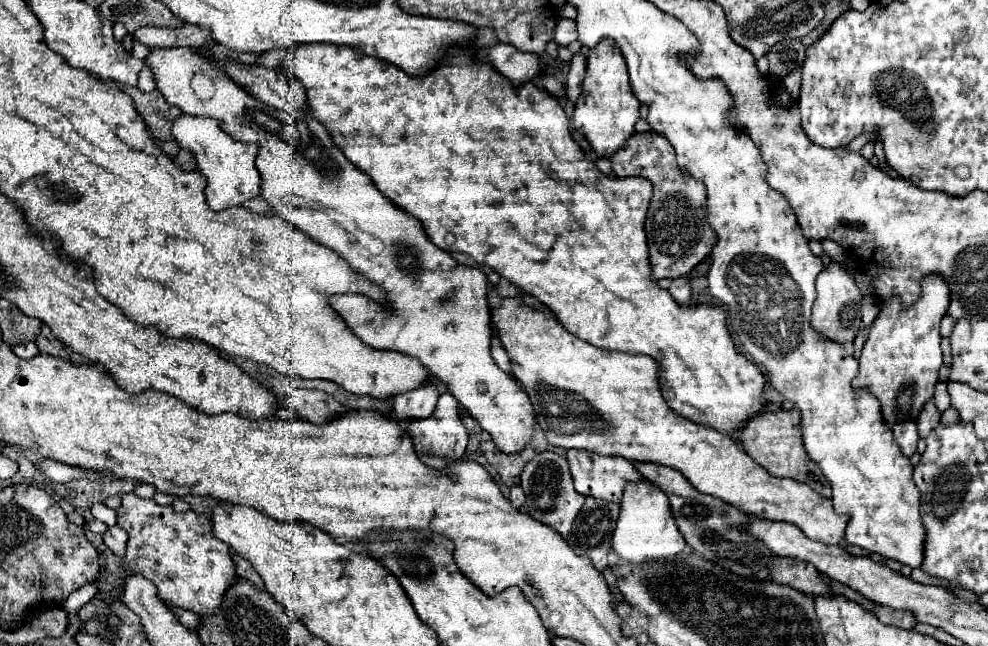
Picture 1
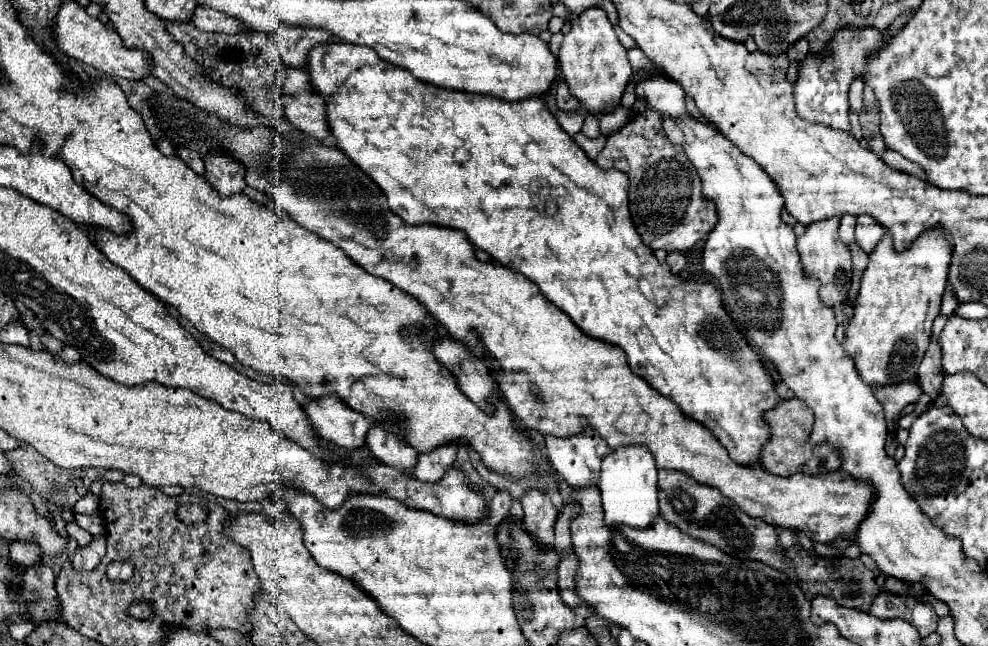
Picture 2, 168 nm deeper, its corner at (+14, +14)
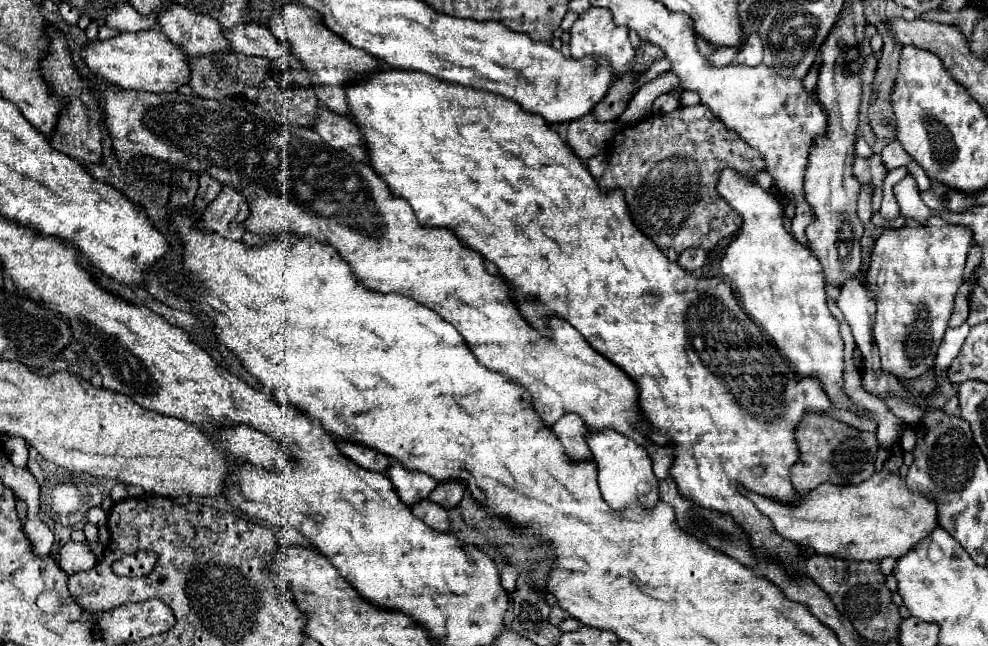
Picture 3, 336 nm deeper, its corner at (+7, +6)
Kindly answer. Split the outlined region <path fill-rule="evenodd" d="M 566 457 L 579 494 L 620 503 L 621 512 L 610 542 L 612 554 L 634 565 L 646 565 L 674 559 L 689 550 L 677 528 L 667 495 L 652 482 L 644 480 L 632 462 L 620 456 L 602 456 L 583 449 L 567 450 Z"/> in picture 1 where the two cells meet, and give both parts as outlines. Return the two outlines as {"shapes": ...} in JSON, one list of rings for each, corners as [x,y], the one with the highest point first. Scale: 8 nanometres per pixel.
{"shapes":[[[[572,449],[566,451],[566,457],[575,490],[579,491],[579,494],[584,494],[585,497],[593,496],[608,503],[620,503],[628,484],[644,481],[642,474],[635,469],[635,465],[620,456],[602,456],[583,449]]],[[[644,480],[628,484],[620,506],[621,512],[610,542],[612,554],[616,557],[634,565],[646,565],[652,561],[674,559],[689,550],[677,528],[667,495],[652,482]]]]}

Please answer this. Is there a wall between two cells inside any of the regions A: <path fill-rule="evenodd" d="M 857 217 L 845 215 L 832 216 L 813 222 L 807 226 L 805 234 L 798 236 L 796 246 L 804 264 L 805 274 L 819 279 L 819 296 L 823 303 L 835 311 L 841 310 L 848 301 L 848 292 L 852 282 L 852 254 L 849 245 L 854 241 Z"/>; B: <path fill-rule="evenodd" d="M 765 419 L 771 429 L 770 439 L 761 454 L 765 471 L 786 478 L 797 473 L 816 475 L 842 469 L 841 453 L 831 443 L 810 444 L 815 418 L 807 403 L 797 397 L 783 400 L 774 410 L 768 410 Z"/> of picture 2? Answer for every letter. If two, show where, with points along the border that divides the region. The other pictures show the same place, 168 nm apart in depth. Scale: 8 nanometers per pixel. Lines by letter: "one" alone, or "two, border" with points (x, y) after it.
A: two, border (841, 217), (838, 225), (838, 235), (847, 245)
B: one

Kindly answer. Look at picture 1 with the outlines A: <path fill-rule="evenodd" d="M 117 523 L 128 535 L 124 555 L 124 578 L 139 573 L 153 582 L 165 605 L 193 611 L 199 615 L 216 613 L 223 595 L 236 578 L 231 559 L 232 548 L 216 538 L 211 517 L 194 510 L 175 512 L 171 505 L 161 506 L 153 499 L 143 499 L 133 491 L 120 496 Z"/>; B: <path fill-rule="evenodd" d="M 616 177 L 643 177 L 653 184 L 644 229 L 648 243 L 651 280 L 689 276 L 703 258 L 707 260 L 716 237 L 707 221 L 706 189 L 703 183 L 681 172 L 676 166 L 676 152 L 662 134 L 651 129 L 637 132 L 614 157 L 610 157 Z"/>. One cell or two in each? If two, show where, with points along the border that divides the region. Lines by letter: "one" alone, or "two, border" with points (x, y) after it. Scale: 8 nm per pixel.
A: one
B: one

